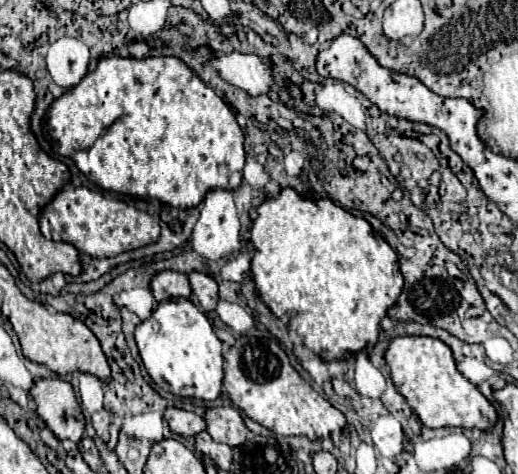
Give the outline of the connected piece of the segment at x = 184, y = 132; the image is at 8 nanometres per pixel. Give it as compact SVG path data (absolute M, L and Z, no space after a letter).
M104 57L96 71L88 73L80 85L72 87L68 93L64 93L62 97L58 97L46 113L48 119L48 129L52 131L52 139L60 145L56 147L56 151L60 155L72 157L76 167L98 187L106 189L106 191L114 191L114 193L122 193L122 195L130 195L130 197L140 197L140 199L158 199L170 207L176 209L192 209L196 205L202 203L202 199L206 197L206 193L214 191L214 189L226 189L232 191L236 187L240 187L242 183L242 167L246 161L246 153L244 153L244 133L234 117L234 111L228 103L224 103L224 99L210 89L182 59L178 57L144 57L144 59L134 59L134 57Z

